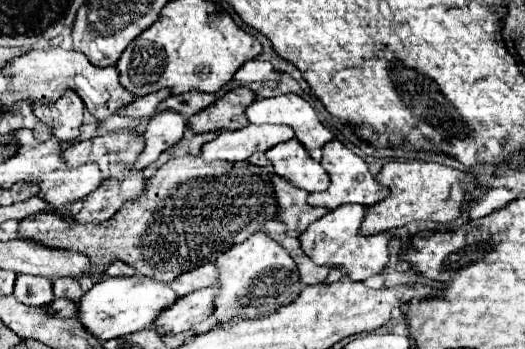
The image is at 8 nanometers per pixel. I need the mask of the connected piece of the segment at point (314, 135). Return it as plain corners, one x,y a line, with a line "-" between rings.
281,95
251,103
245,111
249,123
285,123
295,131
295,139
307,149
309,157
319,161
321,149
333,139
333,133
323,127
311,105
299,95

